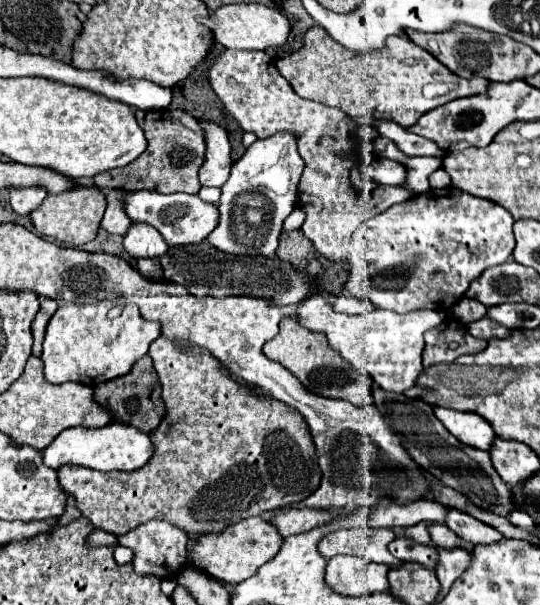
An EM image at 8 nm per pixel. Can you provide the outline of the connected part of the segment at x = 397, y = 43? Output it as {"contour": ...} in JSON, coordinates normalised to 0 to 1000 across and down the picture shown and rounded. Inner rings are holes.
{"contour":[[[596,45],[570,48],[559,81],[533,94],[511,98],[511,111],[541,147],[563,164],[626,177],[648,193],[678,193],[696,200],[722,197],[741,210],[767,207],[778,190],[841,164],[900,154],[907,140],[896,127],[848,127],[748,58],[719,61],[707,84],[656,88],[633,81],[633,74],[626,74]],[[789,140],[807,147],[793,147],[796,154],[785,154]]]}

